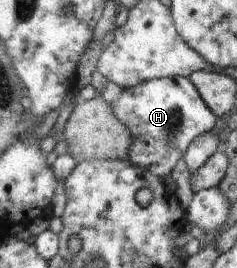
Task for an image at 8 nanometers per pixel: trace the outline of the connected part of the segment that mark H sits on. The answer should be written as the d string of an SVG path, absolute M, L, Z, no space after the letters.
M184 77L157 78L123 89L119 99L111 104L111 109L134 139L128 161L160 178L170 176L177 161L184 159L194 140L211 132L220 123L195 85Z

